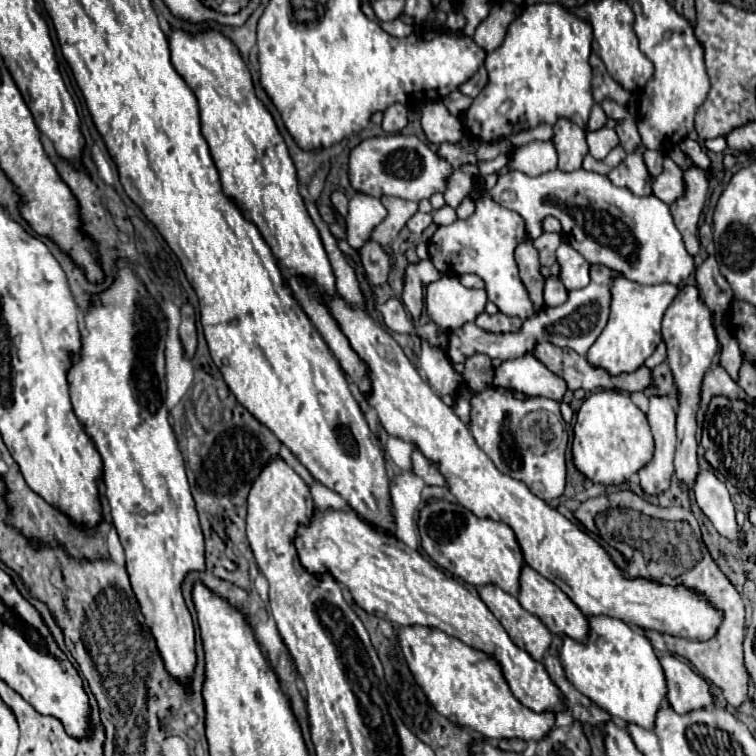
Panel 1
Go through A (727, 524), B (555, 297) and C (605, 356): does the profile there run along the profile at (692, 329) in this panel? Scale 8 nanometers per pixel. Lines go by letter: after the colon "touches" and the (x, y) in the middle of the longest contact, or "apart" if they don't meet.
A: touches (694, 479)
B: apart
C: touches (664, 313)

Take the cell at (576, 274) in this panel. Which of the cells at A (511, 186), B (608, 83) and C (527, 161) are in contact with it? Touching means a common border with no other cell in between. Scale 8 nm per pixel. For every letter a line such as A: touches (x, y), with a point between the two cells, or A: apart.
A: touches (577, 251)
B: apart
C: apart

